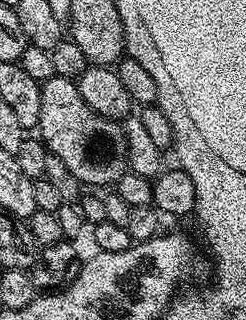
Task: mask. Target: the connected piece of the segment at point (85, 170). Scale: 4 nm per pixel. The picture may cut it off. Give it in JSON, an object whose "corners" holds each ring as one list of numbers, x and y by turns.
{"corners":[[62,76,41,81,39,98,41,109,37,128,49,155,59,158,83,186,94,184,97,188,105,188,108,184,109,187,116,185,129,163,122,125,95,114,95,110,83,102,83,94,79,94,76,83]]}

